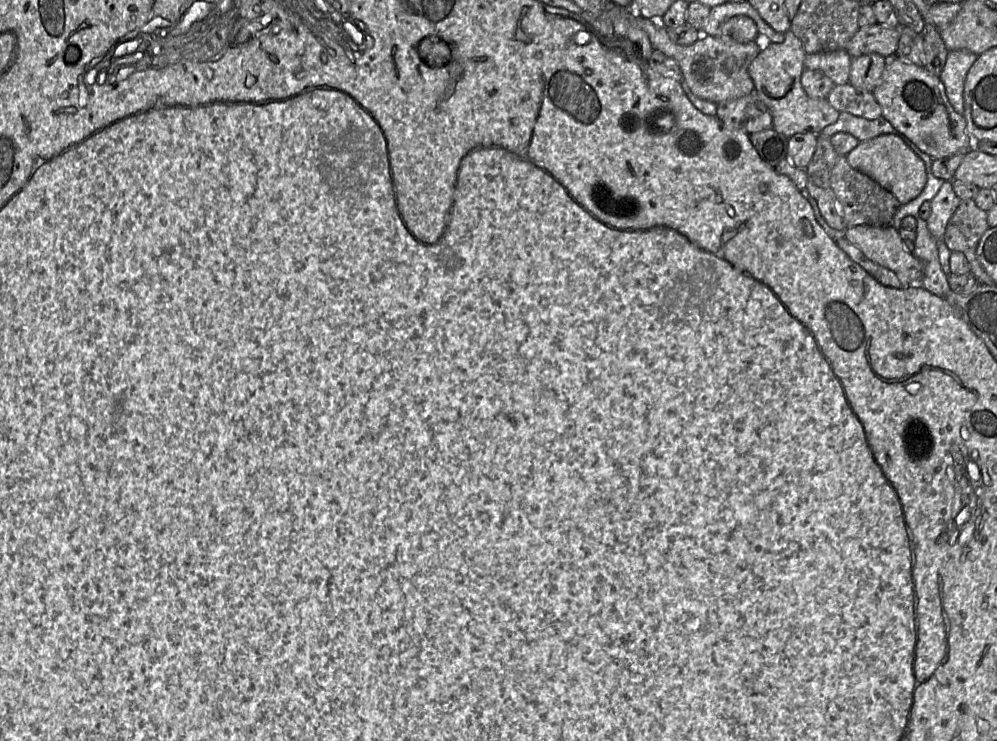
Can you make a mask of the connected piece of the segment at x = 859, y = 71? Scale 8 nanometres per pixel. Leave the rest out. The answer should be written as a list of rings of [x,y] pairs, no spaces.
[[[878,54],[853,57],[848,83],[858,90],[872,92],[881,80],[887,60]]]

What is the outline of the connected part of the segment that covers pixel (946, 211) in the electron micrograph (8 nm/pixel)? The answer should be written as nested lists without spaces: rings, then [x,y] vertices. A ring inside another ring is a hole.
[[[944,181],[939,192],[931,200],[931,214],[926,220],[930,234],[936,241],[944,239],[950,219],[960,205],[961,200],[955,194],[952,182]]]

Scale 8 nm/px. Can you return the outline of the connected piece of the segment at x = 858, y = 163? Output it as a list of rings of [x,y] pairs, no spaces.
[[[884,134],[860,142],[846,156],[849,165],[861,171],[892,193],[901,204],[917,198],[927,183],[925,163],[898,136]]]

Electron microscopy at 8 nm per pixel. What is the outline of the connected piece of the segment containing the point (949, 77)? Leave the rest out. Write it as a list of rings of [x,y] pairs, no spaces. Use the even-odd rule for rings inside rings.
[[[952,50],[947,54],[940,78],[954,110],[964,115],[964,85],[967,73],[977,55],[968,50]]]

